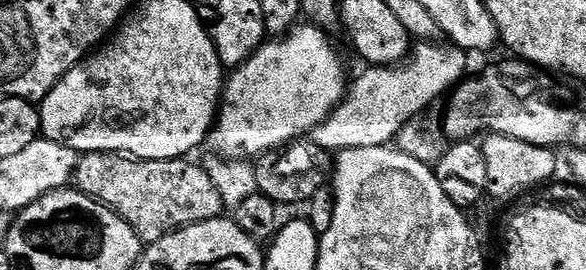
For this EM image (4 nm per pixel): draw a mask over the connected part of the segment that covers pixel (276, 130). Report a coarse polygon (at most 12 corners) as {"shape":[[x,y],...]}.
{"shape":[[296,26],[230,72],[227,157],[258,157],[344,102],[328,32]]}

